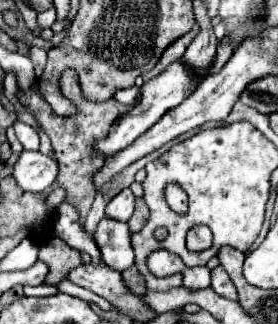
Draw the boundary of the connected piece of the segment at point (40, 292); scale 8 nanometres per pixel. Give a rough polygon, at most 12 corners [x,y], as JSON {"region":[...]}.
{"region":[[24,286],[24,295],[44,297],[58,293],[56,286]]}

